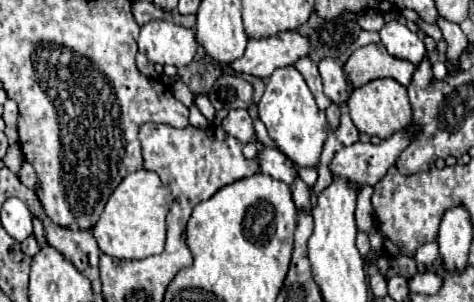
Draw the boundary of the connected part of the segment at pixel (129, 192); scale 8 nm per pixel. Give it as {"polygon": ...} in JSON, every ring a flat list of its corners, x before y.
{"polygon":[[138,170,128,174,112,192,92,234,104,254,126,260,142,260,160,254,164,250,166,214,168,214,166,190,158,174,150,170]]}

